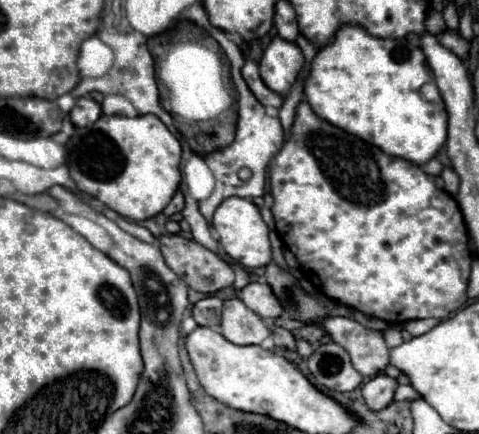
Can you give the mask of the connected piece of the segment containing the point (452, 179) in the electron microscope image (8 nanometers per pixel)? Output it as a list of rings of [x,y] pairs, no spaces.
[[[444,168],[444,170],[442,170],[442,180],[444,180],[444,190],[446,190],[450,196],[456,196],[456,194],[458,194],[458,186],[460,186],[458,174],[456,174],[452,168]]]

